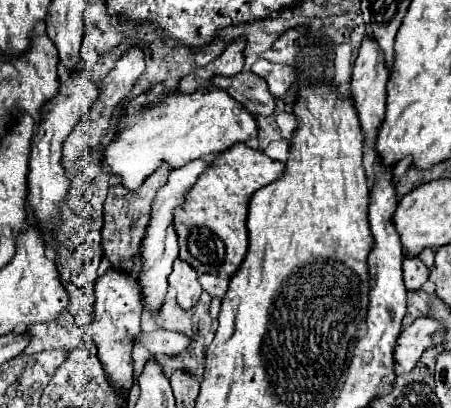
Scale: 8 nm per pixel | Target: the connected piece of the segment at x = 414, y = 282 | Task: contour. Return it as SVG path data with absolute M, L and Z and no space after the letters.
M405 256L403 258L403 278L405 278L405 288L407 290L417 290L427 282L429 270L427 266L419 260L419 256Z

